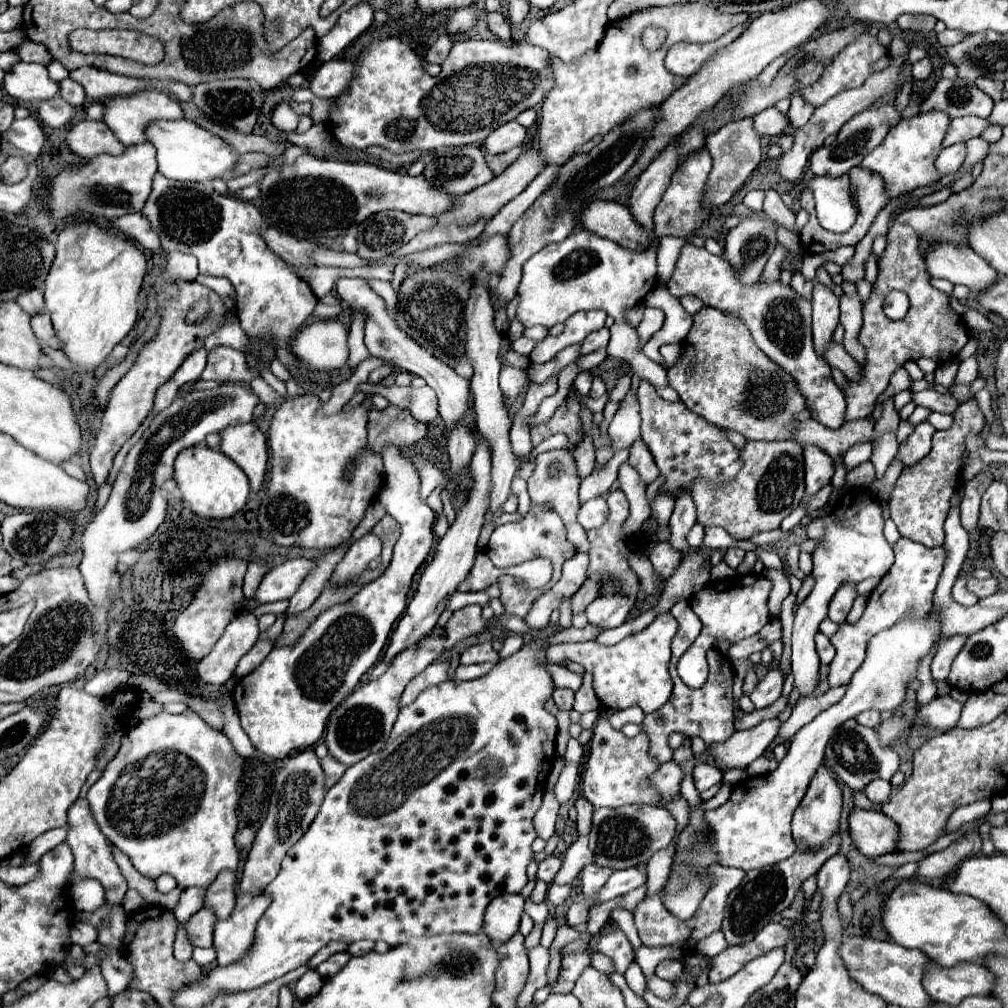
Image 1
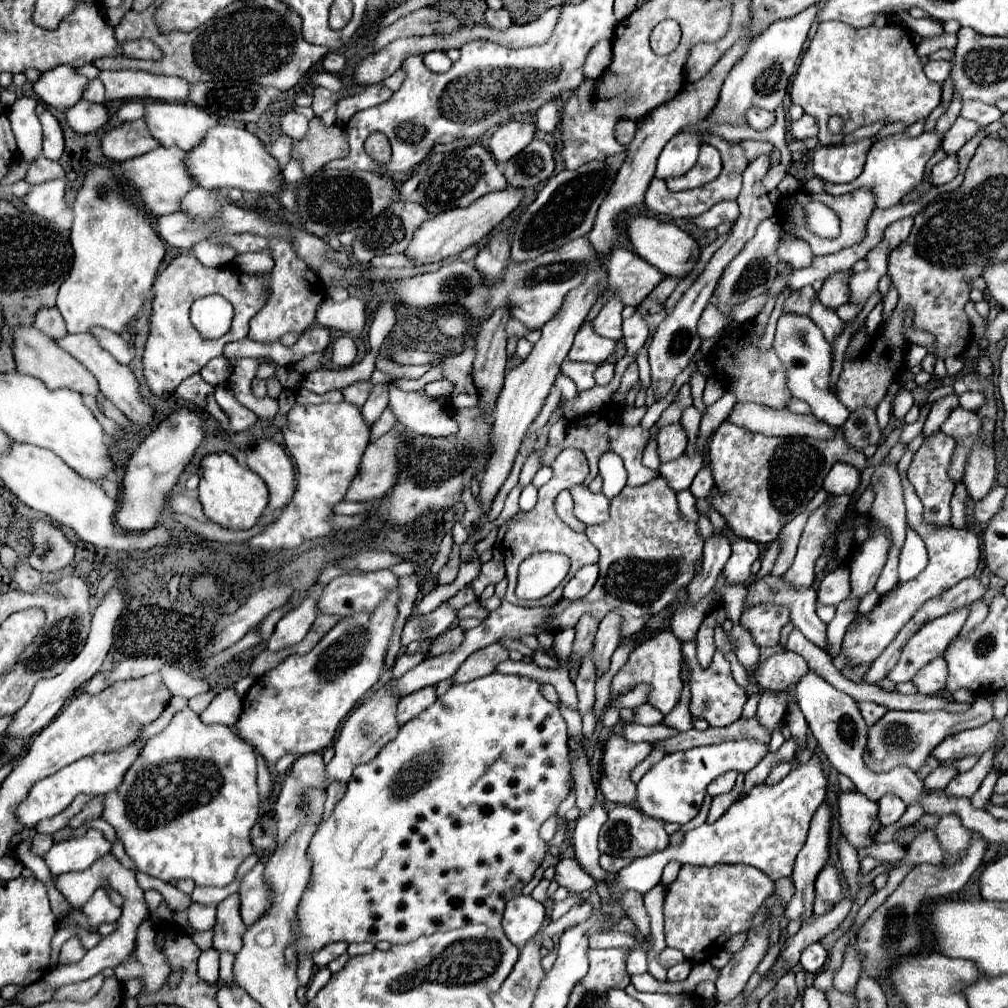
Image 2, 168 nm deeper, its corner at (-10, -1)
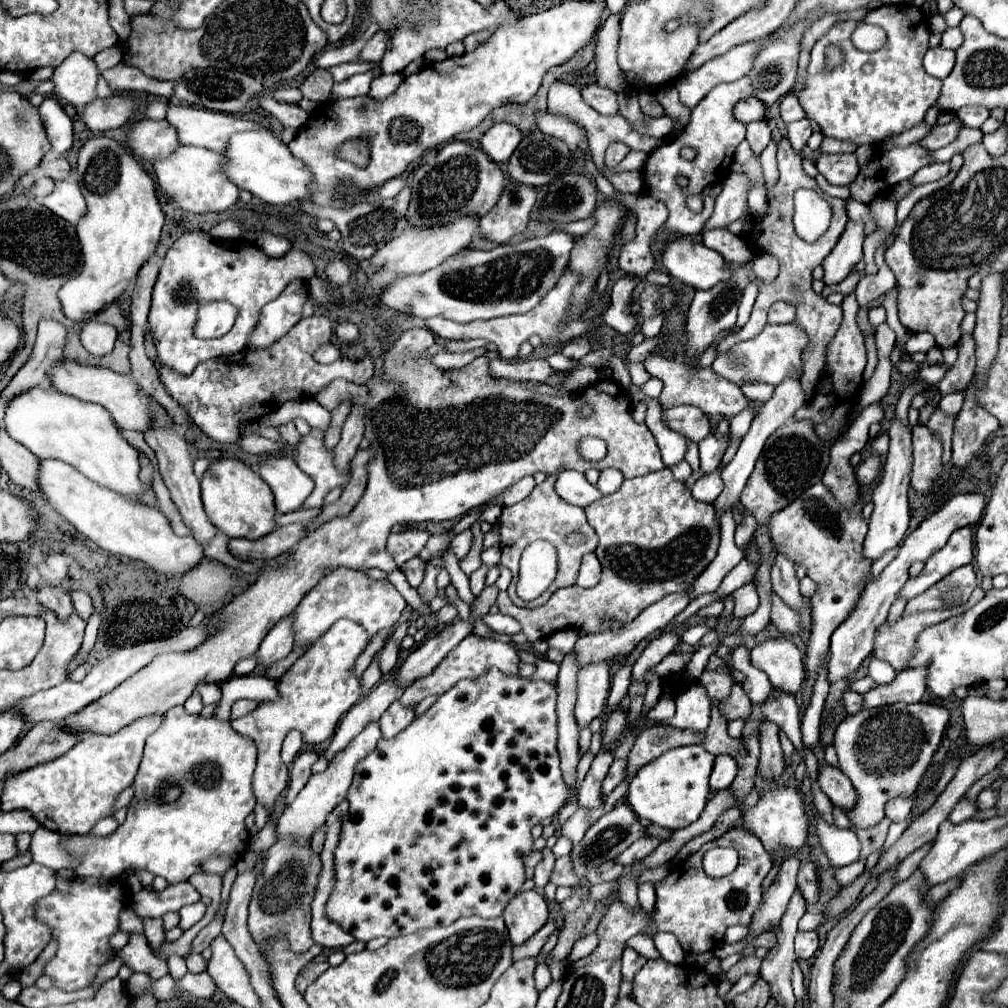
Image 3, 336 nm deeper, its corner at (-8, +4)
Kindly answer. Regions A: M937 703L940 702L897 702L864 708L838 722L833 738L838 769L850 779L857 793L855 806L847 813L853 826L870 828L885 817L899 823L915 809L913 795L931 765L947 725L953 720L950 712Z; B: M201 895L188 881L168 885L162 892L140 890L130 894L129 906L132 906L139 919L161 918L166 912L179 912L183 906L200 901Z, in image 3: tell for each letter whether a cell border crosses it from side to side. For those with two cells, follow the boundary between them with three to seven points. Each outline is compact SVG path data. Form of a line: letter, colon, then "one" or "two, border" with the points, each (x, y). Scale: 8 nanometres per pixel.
A: two, border (912, 796), (893, 797), (884, 806), (885, 816)
B: one

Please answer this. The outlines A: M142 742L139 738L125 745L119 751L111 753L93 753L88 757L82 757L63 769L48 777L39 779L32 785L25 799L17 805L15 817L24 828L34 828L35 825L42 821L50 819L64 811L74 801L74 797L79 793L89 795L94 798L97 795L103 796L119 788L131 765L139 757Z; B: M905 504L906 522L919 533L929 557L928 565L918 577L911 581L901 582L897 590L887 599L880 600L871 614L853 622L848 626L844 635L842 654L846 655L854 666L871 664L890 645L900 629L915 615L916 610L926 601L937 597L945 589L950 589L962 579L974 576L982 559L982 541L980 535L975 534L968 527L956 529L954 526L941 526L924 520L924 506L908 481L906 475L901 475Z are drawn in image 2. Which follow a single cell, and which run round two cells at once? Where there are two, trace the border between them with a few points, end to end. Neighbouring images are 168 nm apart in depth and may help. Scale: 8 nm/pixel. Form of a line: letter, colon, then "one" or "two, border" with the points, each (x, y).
A: one
B: one

